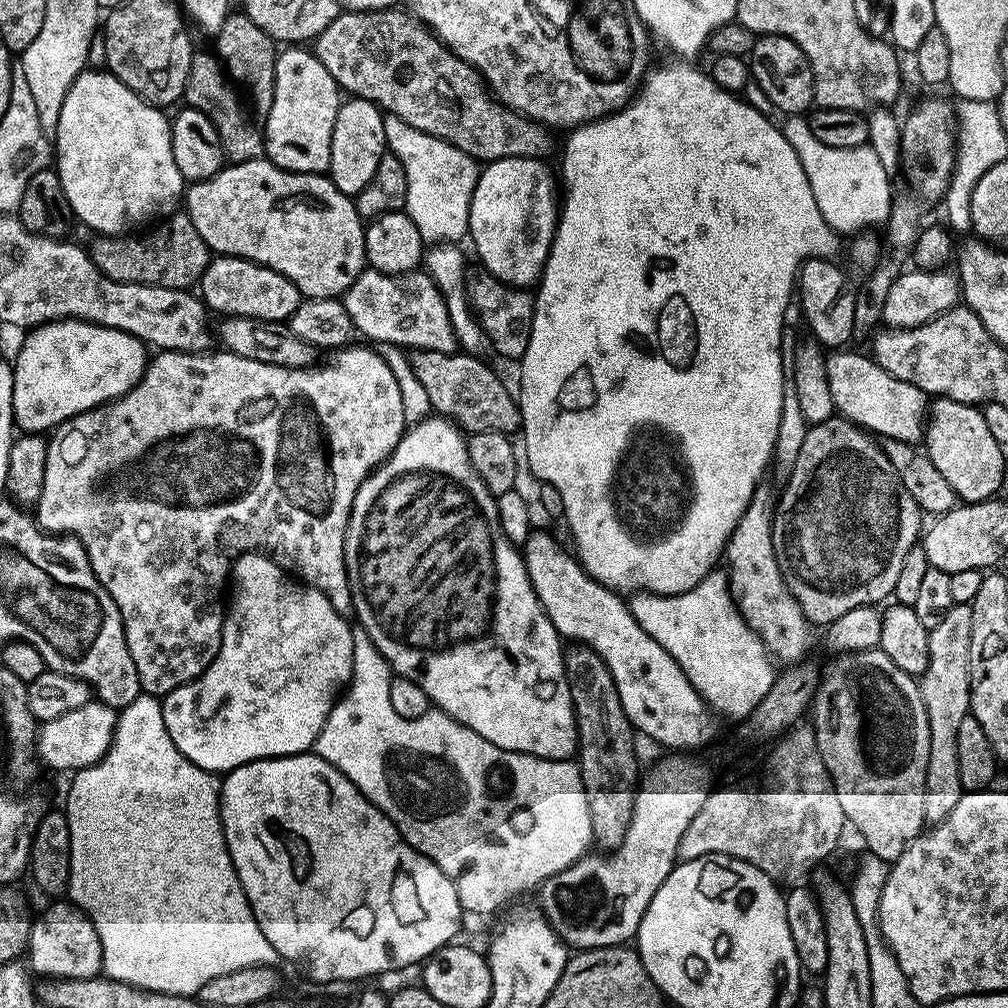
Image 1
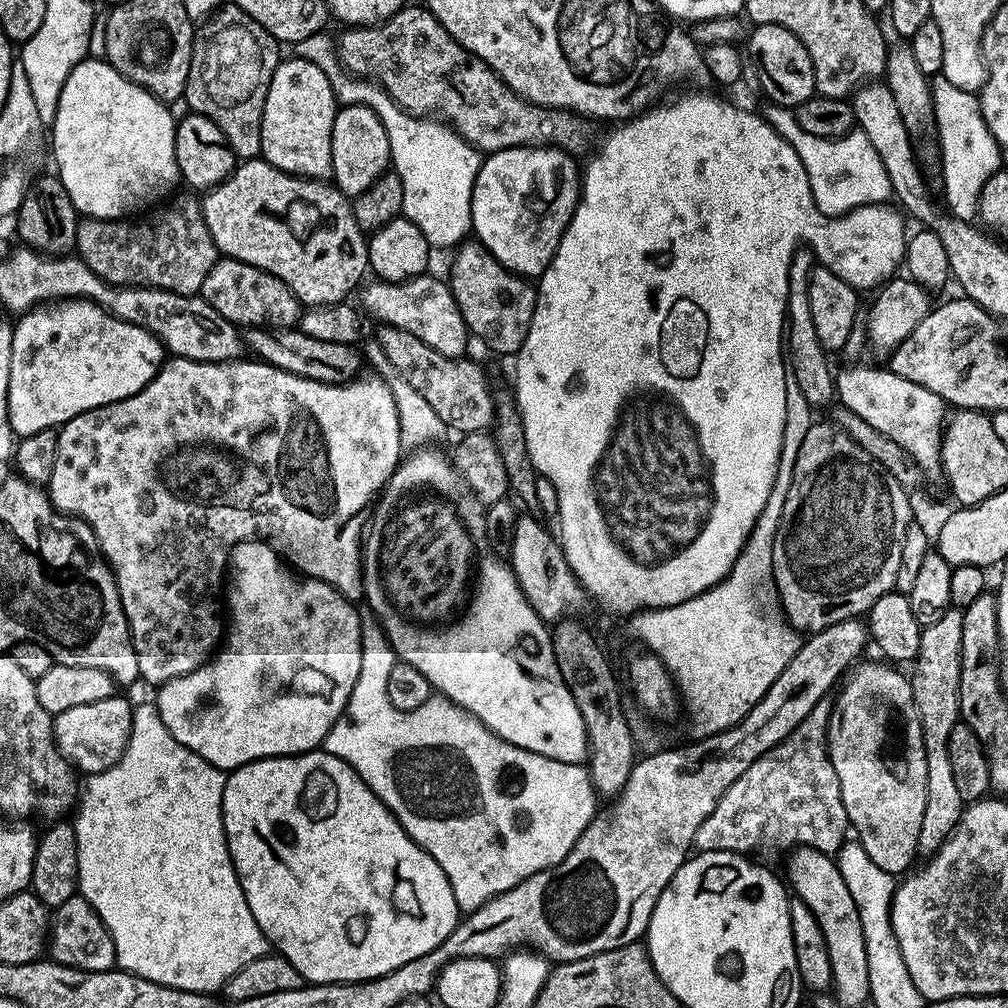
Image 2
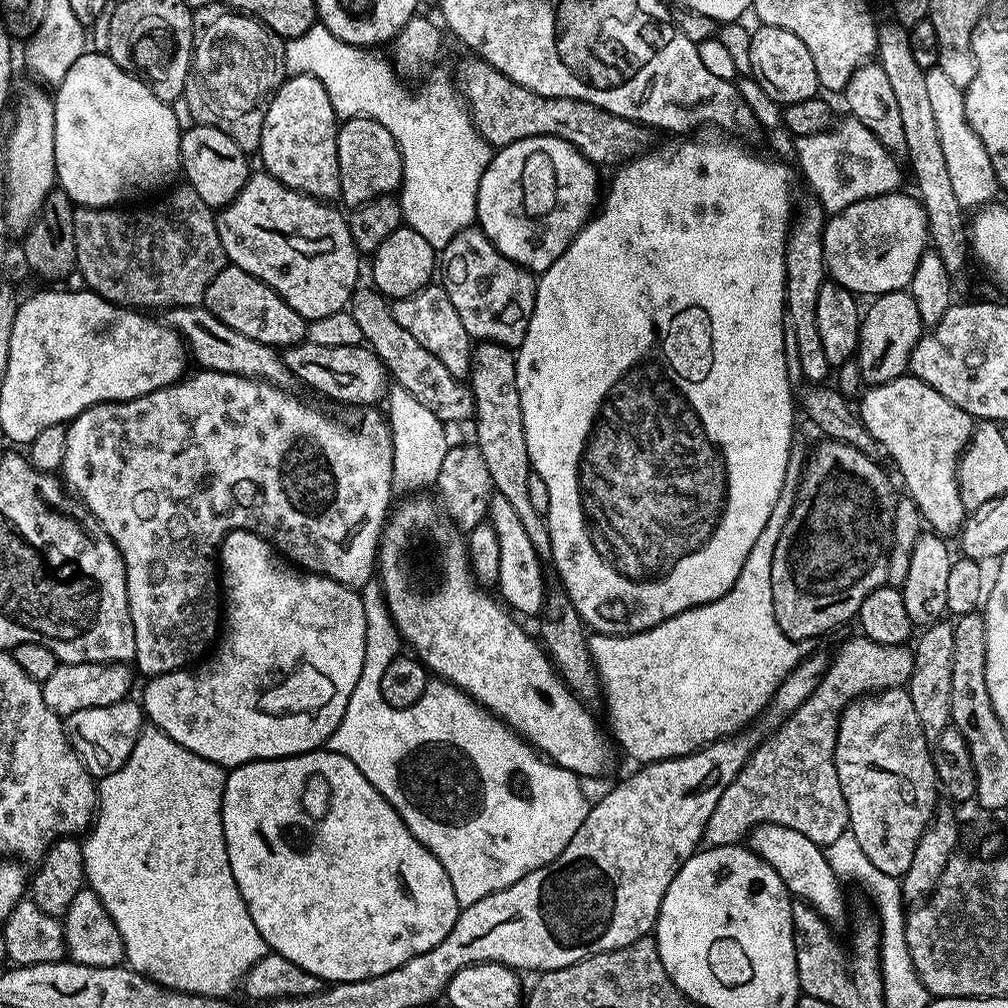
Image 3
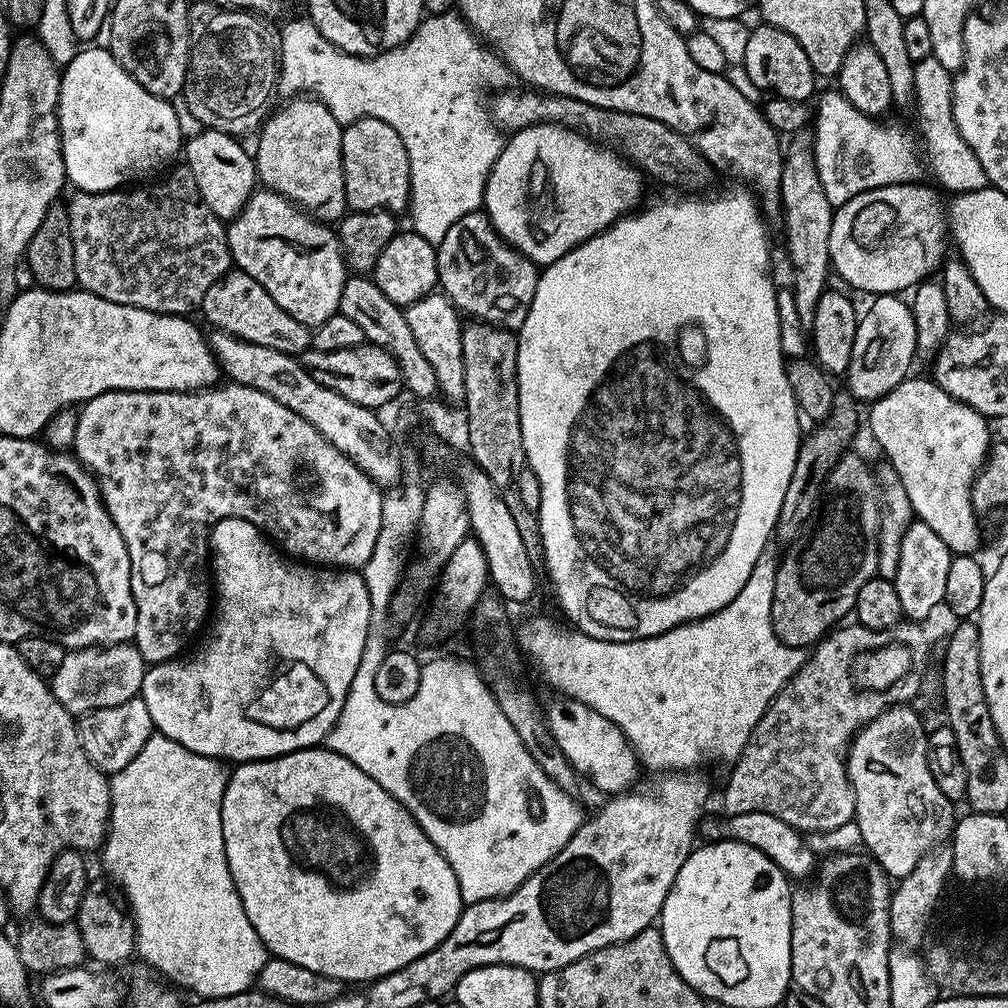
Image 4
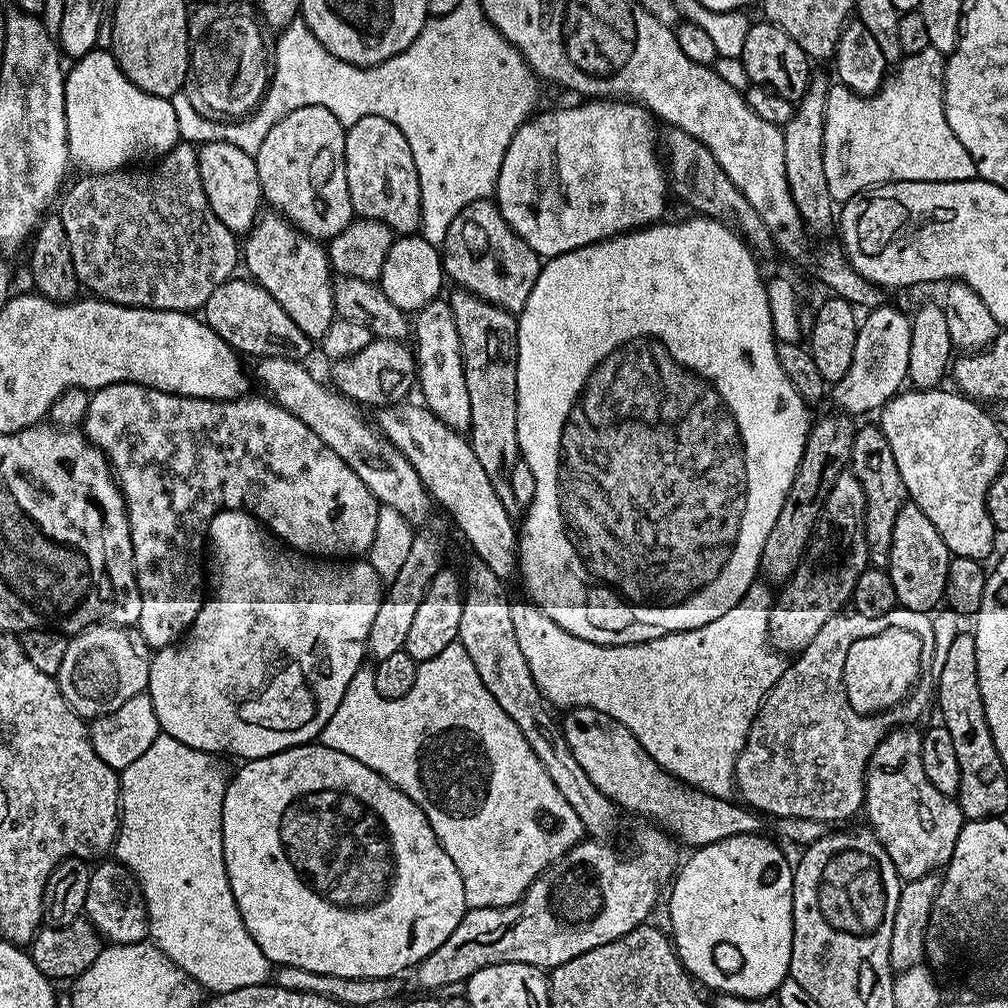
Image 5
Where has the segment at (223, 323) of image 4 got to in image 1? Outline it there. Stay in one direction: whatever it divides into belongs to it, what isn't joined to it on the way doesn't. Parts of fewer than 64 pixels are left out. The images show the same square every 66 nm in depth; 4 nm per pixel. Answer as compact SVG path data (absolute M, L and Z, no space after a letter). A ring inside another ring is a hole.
M217 255L206 274L202 295L218 317L231 322L253 320L292 326L306 303L282 274L274 274L274 270L266 270L242 258L221 255Z

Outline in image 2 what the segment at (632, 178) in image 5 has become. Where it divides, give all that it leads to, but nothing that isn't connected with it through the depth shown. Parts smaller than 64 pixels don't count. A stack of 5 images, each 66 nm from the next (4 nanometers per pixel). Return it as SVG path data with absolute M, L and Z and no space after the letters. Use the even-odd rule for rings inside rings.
M555 146L542 148L511 148L483 157L472 191L472 232L482 247L503 268L525 278L539 278L548 270L548 264L558 250L564 231L576 212L582 183L578 164L567 151Z

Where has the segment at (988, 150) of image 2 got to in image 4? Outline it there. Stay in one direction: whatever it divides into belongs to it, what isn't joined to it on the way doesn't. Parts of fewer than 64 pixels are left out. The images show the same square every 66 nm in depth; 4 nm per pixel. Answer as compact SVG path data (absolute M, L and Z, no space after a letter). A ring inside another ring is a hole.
M931 56L916 61L914 70L914 86L916 95L914 111L920 119L920 132L924 135L924 148L928 151L928 164L940 182L941 189L949 188L949 193L976 192L980 188L989 187L986 170L982 170L982 162L974 156L974 150L966 144L966 138L958 134L958 126L954 122L952 109L952 78L953 73Z

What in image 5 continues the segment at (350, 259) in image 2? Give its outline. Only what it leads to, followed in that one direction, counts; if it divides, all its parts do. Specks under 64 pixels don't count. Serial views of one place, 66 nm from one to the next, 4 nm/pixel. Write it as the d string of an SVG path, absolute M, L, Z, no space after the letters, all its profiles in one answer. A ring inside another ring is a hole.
M261 215L243 237L243 267L248 267L249 273L247 272L247 275L272 295L278 302L278 306L282 306L282 310L286 310L286 314L290 314L290 318L297 324L298 330L302 330L302 334L306 334L313 342L318 342L326 334L326 330L330 330L332 321L337 319L334 298L332 297L334 273L332 265L328 263L327 247L314 237L300 232L283 216L271 215Z

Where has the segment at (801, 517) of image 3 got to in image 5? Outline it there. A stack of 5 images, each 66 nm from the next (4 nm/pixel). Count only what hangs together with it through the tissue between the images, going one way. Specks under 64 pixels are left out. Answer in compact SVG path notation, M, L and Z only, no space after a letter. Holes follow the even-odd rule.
M845 470L834 482L830 494L820 511L818 522L812 531L812 538L804 550L804 557L794 570L792 577L779 589L772 601L768 619L768 641L781 654L799 654L814 642L818 630L830 622L832 616L841 611L843 604L852 599L854 582L869 568L866 550L866 494L852 476Z

